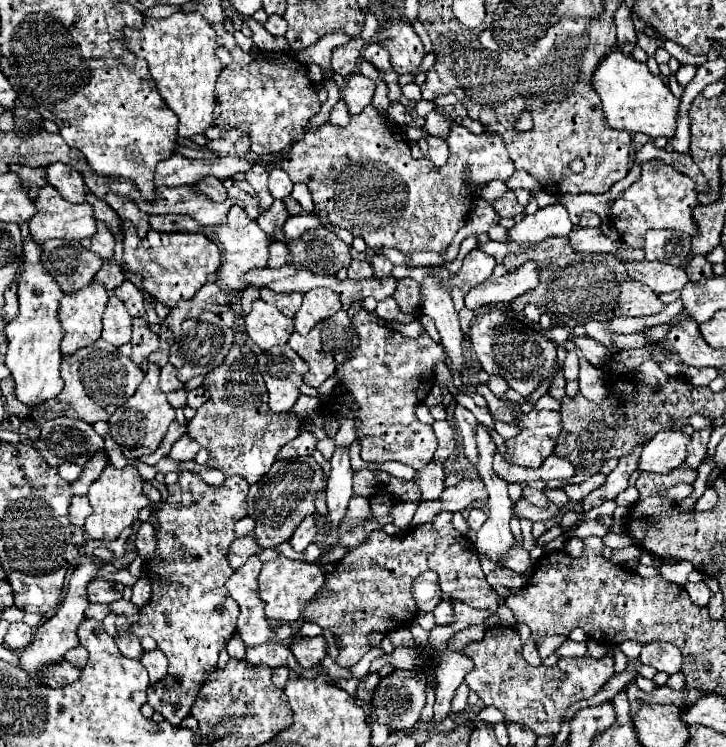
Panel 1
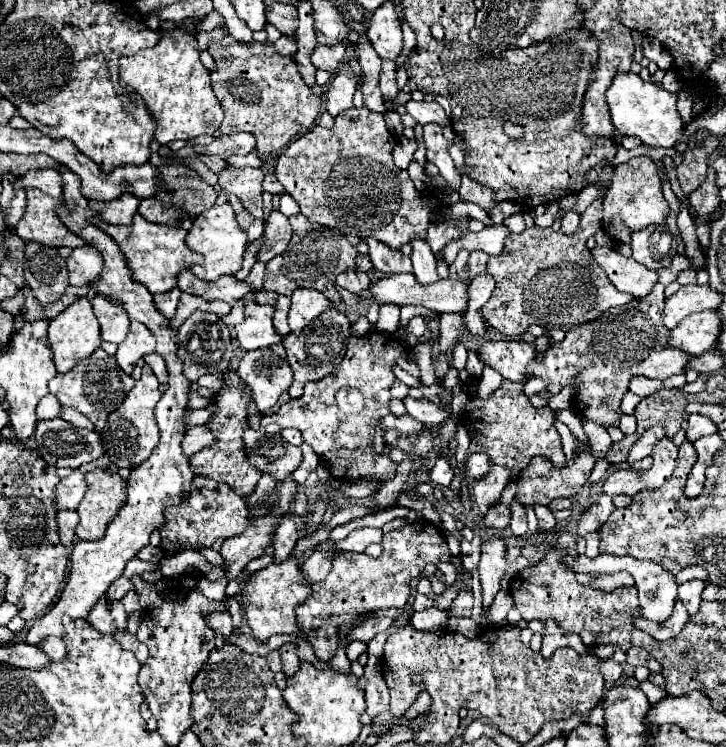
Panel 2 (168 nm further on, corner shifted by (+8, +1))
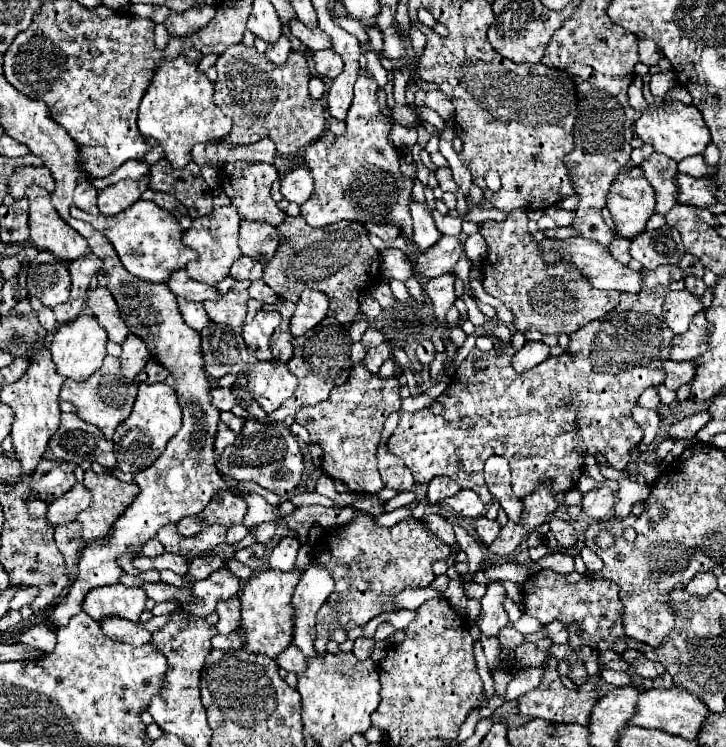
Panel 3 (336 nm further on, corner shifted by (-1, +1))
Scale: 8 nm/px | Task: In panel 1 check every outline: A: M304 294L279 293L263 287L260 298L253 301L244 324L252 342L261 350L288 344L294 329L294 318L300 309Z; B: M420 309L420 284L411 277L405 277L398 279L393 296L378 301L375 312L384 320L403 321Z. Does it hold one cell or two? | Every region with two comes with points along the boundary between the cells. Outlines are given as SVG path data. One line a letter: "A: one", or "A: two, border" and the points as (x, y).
A: two, border (259, 298), (270, 302), (285, 315), (293, 318)
B: two, border (391, 296), (404, 312), (410, 314)

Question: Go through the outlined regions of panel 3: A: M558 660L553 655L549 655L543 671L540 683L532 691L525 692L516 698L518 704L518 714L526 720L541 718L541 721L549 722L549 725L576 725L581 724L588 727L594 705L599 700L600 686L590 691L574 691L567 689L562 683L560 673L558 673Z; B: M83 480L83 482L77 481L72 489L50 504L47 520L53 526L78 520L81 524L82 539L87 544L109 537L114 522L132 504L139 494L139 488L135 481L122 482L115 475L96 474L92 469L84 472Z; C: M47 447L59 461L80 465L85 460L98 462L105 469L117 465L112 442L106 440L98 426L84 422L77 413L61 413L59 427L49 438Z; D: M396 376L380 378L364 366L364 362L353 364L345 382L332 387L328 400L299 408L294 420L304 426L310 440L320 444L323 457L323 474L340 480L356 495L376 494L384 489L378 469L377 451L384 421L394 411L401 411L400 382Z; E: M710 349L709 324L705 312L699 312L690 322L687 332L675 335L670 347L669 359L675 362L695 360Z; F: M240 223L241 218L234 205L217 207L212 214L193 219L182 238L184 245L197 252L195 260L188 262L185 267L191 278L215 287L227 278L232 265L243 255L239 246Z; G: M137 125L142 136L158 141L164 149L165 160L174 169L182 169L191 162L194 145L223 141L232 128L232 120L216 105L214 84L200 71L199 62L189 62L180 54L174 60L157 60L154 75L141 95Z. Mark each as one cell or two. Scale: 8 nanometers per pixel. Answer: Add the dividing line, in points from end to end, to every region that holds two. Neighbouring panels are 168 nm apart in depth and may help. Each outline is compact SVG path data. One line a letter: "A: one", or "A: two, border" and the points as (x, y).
A: one
B: two, border (82, 483), (90, 492), (91, 500), (76, 519)
C: one
D: one
E: one
F: one
G: one

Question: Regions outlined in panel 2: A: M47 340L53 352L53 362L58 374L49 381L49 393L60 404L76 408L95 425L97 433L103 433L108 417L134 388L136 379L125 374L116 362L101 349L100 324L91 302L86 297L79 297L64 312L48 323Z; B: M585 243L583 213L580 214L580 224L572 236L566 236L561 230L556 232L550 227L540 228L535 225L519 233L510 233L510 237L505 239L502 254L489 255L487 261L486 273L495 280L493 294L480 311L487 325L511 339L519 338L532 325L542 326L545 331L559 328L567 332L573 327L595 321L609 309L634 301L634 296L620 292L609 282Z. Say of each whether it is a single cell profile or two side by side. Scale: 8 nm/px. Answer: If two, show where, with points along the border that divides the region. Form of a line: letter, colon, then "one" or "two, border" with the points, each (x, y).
A: two, border (99, 347), (87, 357), (81, 359), (70, 370), (58, 373)
B: one

